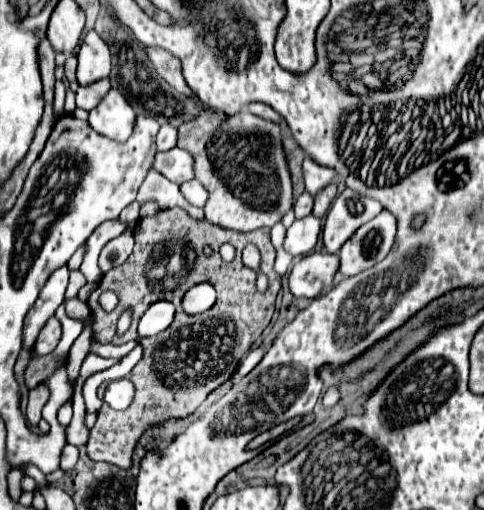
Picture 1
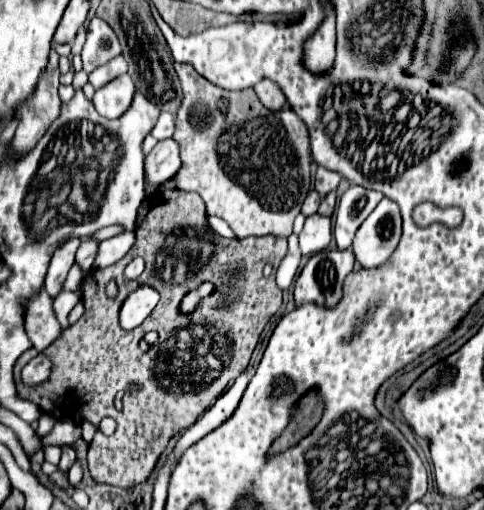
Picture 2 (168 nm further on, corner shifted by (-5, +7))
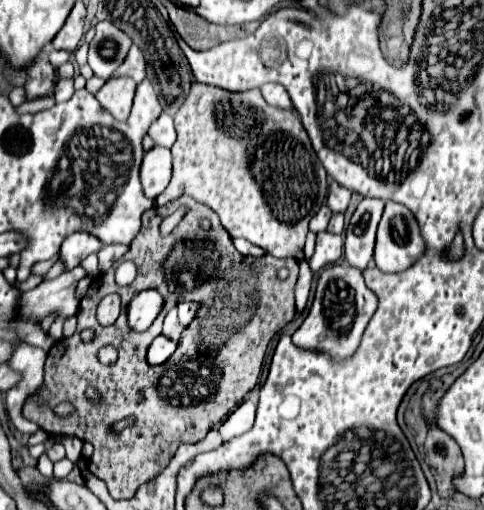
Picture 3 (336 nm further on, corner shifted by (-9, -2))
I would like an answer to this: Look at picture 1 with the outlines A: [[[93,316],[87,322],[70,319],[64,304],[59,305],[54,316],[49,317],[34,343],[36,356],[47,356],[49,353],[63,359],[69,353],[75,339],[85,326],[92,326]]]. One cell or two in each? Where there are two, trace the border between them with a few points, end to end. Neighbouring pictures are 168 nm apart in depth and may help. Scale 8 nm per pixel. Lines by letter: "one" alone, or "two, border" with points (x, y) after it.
A: two, border (53, 316), (59, 321), (61, 336), (52, 352)

